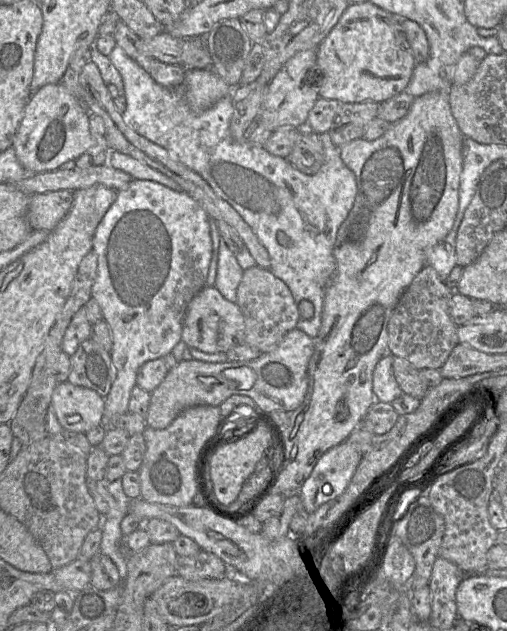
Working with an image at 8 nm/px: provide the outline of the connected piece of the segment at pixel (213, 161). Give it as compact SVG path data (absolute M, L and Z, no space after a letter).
M117 44L107 57L124 84L126 109L121 113L124 122L198 173L217 196L240 214L267 249L269 270L288 286L297 304L301 300L313 304L313 317L300 318L296 328L316 338L325 291L336 271L333 248L337 231L357 194L356 176L342 161L339 147L333 144L329 133L320 134L325 154L323 165L314 175L304 174L286 158L270 154L264 146L249 140L239 142L232 137L231 94L207 110L194 112L185 99L184 83L177 89L159 85Z

